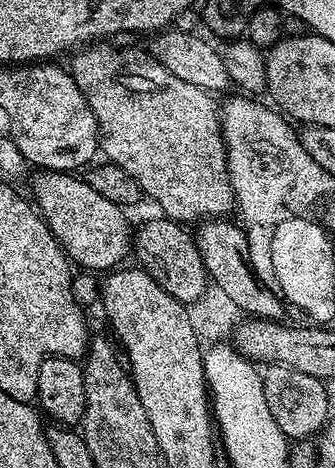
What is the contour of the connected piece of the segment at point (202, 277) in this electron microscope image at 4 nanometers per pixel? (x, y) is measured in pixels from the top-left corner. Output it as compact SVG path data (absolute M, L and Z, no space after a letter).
M156 217L150 223L145 223L141 228L136 228L135 238L131 247L137 251L136 262L142 271L159 281L175 301L189 304L203 296L207 286L207 276L203 257L197 248L197 240L194 232L188 226L175 222L173 219Z

